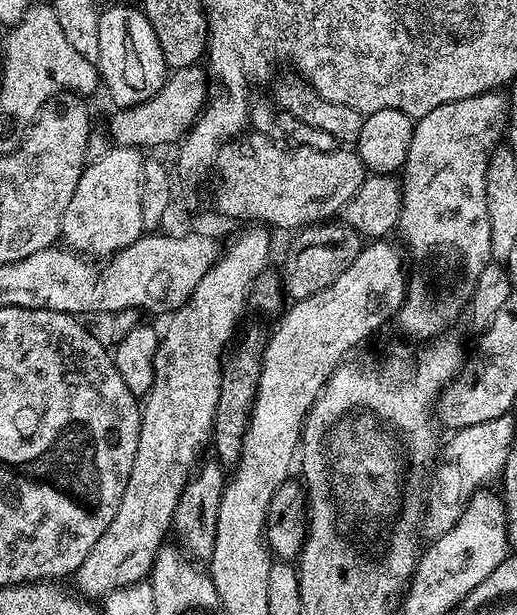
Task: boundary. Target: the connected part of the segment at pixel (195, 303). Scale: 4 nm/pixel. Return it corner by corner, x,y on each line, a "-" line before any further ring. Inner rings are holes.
252,223
245,229
248,230
238,234
229,245
226,245
215,265
212,265
210,271
206,271
206,275
202,277
202,283
194,287
185,305
181,305
167,318
169,321
164,333
162,329
162,336
156,346
156,355
152,359
154,383
142,401
138,451
134,455
134,467
130,471
122,503
118,503
118,512
115,513
114,519
110,519
110,527
106,527
102,539
98,539
94,547
90,547
90,555
82,559
74,574
77,585
75,588
79,596
85,599
106,598
114,590
135,585
151,574
152,564
156,562
156,552
165,544
164,536
167,535
168,528
176,517
176,508
182,505
184,489
201,460
200,452
203,451
204,444
209,444
214,415
218,407
224,348
227,347
228,340
231,339
232,332
240,321
240,311
249,302
253,280
265,272
267,265
264,264
267,263
268,252
272,249
273,234
263,224

